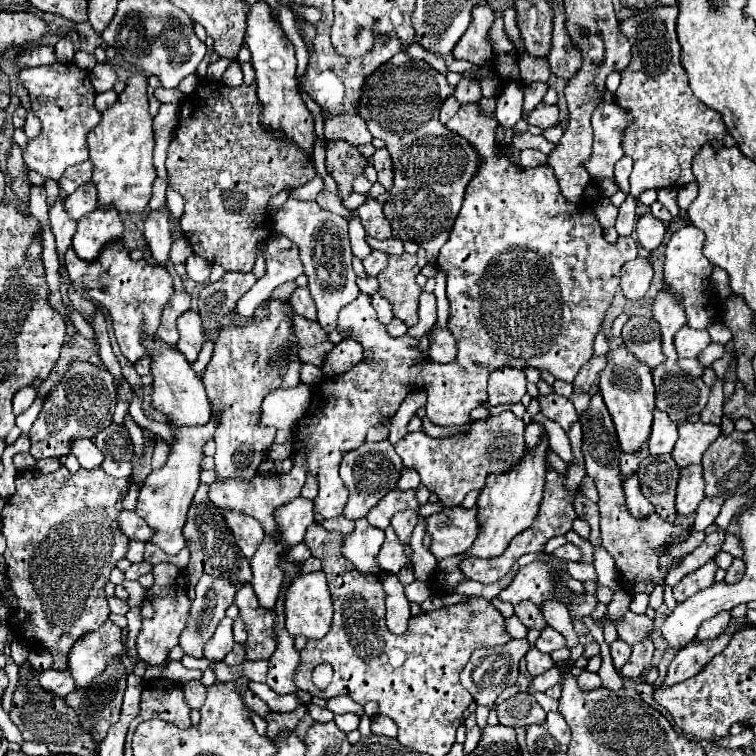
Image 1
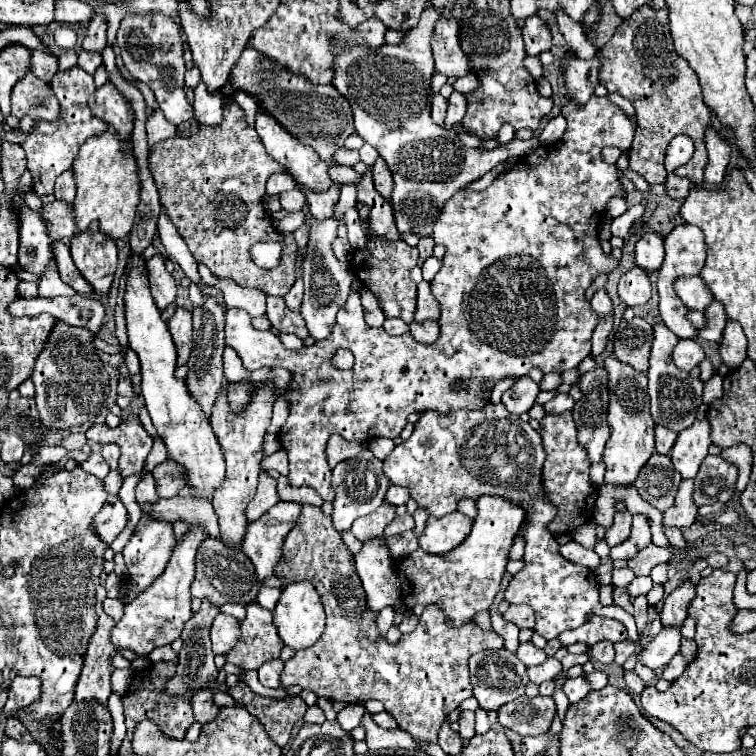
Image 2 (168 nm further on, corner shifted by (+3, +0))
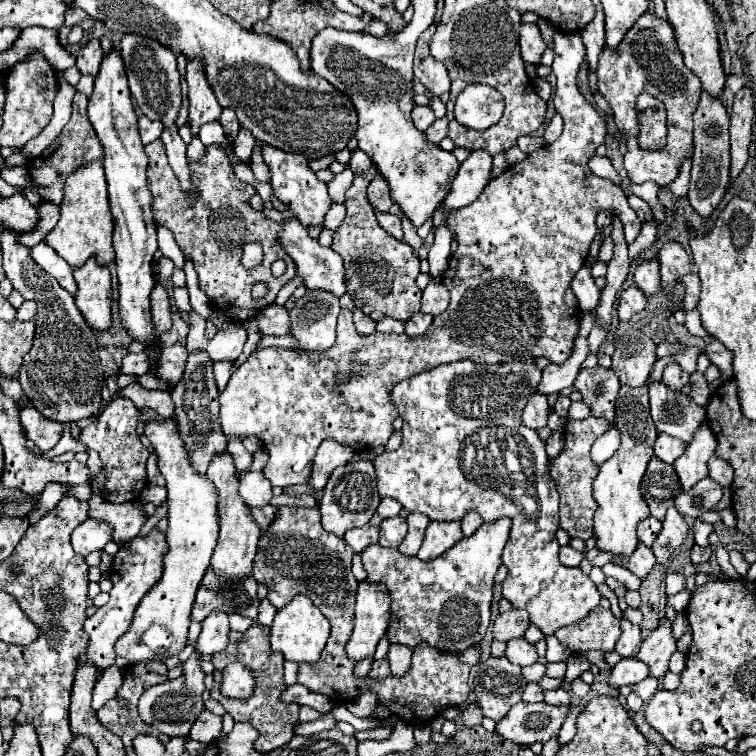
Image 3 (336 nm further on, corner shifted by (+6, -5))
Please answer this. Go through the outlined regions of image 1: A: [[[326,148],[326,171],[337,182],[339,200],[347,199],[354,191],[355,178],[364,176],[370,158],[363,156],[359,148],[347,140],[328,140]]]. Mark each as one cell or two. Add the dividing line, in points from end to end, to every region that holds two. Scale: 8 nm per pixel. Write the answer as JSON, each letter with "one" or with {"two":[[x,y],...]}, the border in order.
{"A":"one"}

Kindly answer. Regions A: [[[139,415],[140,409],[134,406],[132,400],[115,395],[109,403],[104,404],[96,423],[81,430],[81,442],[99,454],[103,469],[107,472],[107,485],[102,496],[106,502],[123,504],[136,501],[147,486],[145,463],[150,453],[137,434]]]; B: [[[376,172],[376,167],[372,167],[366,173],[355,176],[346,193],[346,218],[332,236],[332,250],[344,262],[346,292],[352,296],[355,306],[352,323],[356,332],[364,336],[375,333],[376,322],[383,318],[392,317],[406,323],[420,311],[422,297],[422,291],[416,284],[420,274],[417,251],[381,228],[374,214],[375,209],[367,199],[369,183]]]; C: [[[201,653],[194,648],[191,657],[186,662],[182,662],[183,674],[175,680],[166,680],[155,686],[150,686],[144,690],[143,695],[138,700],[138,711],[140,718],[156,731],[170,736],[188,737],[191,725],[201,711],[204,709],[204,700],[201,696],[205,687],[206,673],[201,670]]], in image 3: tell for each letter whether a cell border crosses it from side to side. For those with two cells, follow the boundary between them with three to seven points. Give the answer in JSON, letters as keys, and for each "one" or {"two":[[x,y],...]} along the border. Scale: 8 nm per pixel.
{"A":"one","B":{"two":[[355,307],[360,307],[375,323]]},"C":"one"}

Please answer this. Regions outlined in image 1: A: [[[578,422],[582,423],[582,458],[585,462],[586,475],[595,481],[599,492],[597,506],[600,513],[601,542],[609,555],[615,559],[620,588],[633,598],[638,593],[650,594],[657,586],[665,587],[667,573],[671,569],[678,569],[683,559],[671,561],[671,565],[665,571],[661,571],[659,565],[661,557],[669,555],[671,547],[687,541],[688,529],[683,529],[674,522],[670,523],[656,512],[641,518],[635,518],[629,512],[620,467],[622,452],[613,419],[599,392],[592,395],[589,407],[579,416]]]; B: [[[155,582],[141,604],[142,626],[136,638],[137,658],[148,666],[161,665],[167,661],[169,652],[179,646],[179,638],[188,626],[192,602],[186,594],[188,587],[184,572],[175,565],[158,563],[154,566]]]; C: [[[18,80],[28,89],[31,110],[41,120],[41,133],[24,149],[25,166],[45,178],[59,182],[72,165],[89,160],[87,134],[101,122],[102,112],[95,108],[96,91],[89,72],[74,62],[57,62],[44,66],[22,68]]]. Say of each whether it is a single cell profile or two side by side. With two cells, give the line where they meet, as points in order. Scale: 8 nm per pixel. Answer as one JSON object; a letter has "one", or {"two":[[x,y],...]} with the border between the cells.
{"A":"one","B":"one","C":"one"}

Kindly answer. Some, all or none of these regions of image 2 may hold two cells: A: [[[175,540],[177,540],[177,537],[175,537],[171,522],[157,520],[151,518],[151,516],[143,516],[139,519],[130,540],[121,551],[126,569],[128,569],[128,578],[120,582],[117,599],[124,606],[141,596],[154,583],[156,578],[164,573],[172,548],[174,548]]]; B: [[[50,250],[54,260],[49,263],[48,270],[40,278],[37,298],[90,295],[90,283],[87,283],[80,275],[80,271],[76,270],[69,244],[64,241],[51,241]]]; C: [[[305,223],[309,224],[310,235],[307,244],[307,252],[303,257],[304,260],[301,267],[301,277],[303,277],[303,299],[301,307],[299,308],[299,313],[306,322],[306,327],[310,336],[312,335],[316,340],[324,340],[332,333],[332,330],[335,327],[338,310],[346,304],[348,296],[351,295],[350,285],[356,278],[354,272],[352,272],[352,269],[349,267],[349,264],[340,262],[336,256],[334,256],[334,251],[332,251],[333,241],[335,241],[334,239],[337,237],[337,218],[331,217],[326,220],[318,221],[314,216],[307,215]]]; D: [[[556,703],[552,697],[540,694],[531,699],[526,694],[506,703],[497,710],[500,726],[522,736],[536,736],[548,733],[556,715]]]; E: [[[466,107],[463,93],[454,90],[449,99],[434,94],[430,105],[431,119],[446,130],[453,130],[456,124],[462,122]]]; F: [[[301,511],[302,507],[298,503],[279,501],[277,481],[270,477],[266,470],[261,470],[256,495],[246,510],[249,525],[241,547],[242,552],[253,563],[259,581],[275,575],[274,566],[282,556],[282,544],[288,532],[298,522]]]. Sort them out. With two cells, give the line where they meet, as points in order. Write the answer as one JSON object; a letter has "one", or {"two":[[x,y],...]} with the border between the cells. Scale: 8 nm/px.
{"A":"one","B":{"two":[[54,259],[58,276],[75,293]]},"C":"one","D":"one","E":{"two":[[448,99],[445,116],[442,119],[442,126]]},"F":{"two":[[279,501],[276,501],[259,517],[249,522]]}}

